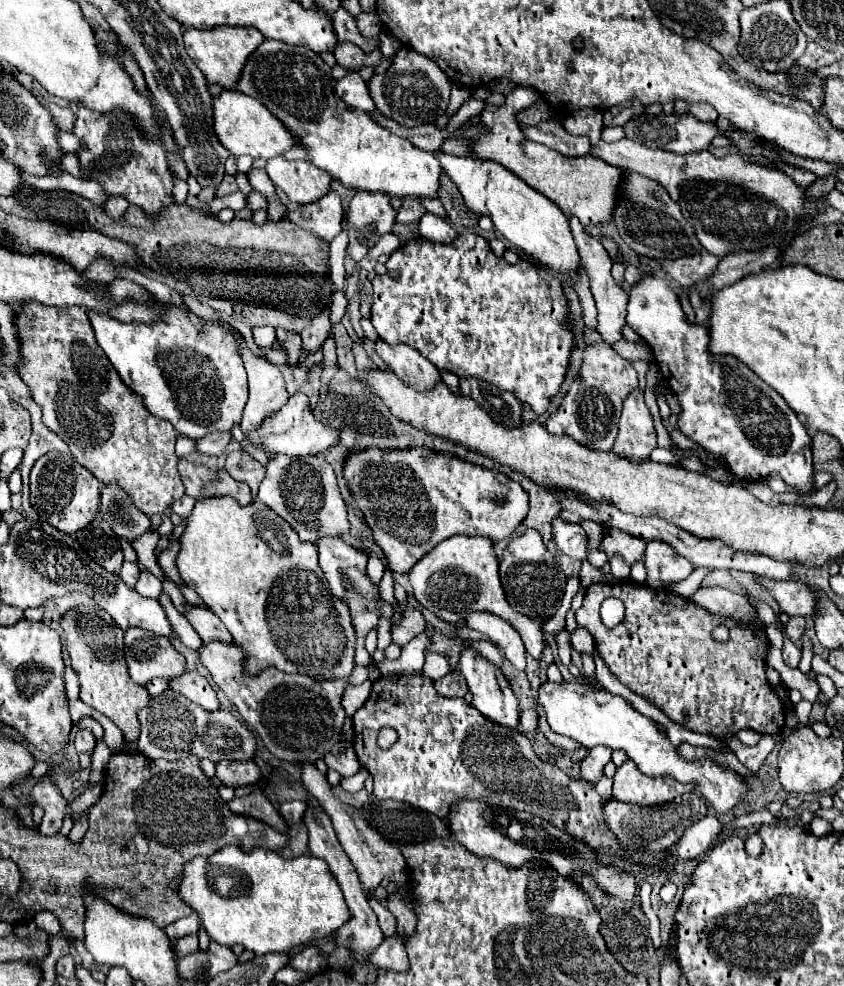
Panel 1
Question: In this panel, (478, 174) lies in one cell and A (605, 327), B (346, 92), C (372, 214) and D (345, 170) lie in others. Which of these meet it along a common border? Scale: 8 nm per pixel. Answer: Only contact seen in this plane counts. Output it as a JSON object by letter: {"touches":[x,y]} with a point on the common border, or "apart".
{"A":{"touches":[574,241]},"B":"apart","C":"apart","D":{"touches":[438,161]}}

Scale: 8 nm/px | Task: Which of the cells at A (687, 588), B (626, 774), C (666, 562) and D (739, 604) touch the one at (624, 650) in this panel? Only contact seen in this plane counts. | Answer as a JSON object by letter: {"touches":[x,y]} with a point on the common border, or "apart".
{"A":{"touches":[678,594]},"B":"apart","C":{"touches":[652,588]},"D":{"touches":[719,614]}}

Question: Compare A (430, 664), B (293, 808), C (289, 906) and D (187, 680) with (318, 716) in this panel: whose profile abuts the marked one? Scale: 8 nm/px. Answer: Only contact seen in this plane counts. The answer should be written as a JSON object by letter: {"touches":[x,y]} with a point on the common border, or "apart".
{"A":"apart","B":"apart","C":"apart","D":{"touches":[212,684]}}

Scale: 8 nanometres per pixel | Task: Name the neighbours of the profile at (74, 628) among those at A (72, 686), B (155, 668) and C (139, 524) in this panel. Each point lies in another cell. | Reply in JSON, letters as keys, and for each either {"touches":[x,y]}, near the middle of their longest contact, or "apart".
{"A":{"touches":[78,680]},"B":{"touches":[127,665]},"C":"apart"}

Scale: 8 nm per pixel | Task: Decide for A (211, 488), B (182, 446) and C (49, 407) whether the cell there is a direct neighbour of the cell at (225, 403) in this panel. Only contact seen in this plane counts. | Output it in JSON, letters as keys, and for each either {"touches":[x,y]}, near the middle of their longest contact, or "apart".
{"A":"apart","B":{"touches":[187,437]},"C":{"touches":[124,383]}}

